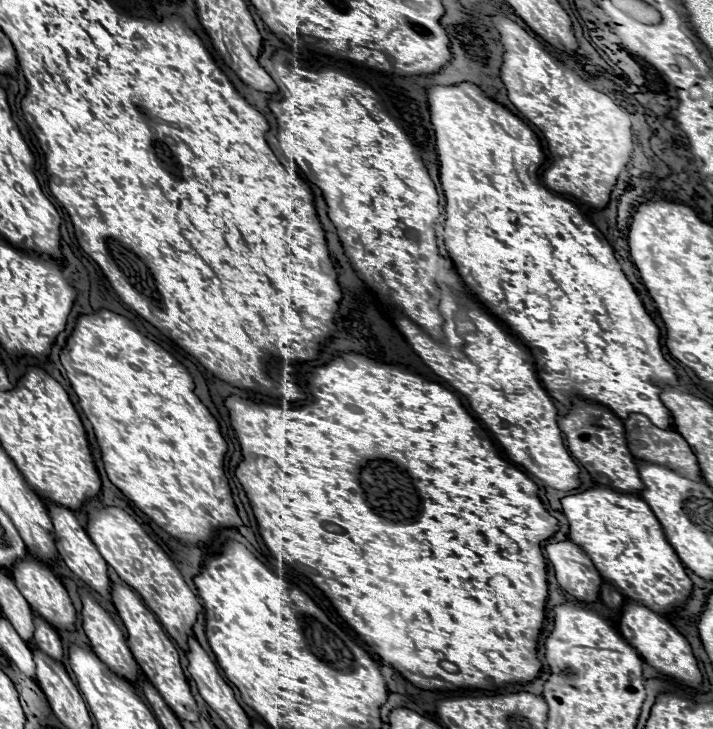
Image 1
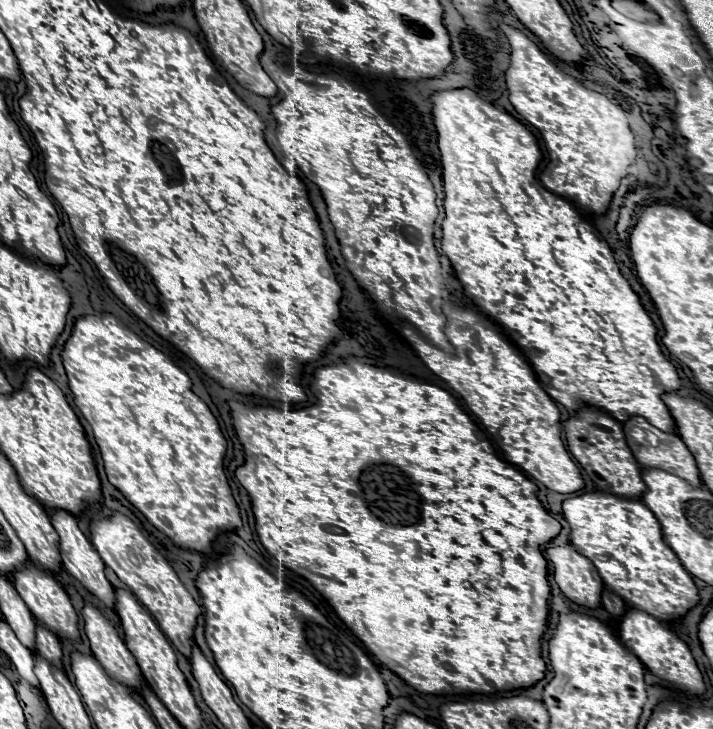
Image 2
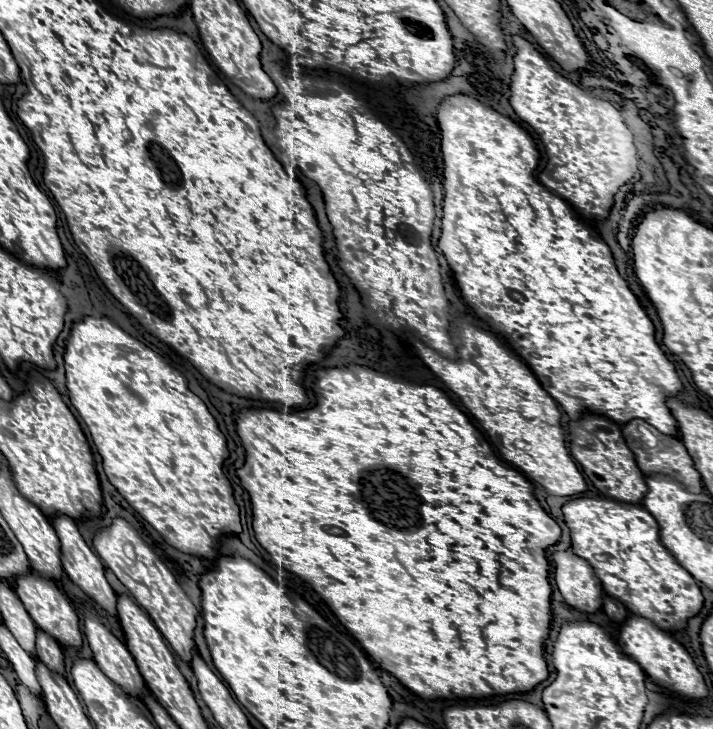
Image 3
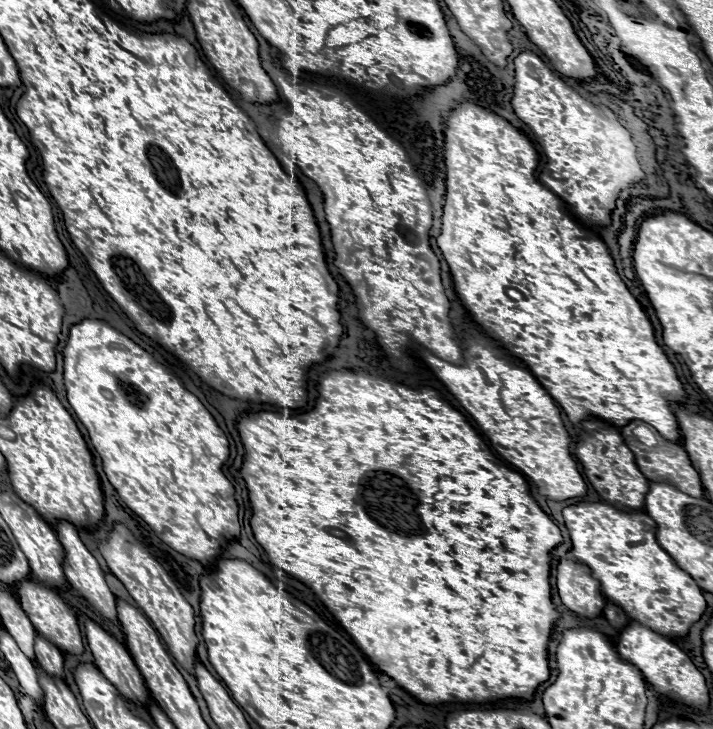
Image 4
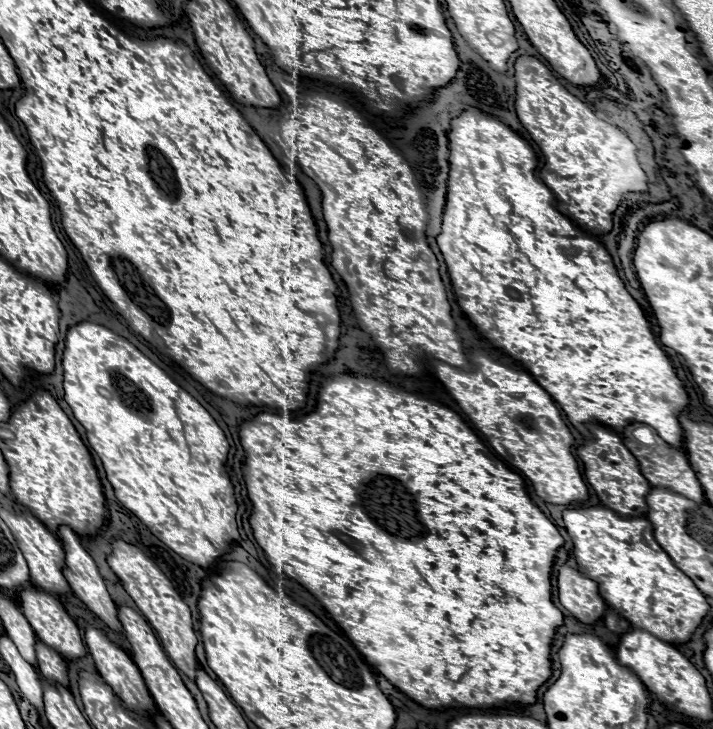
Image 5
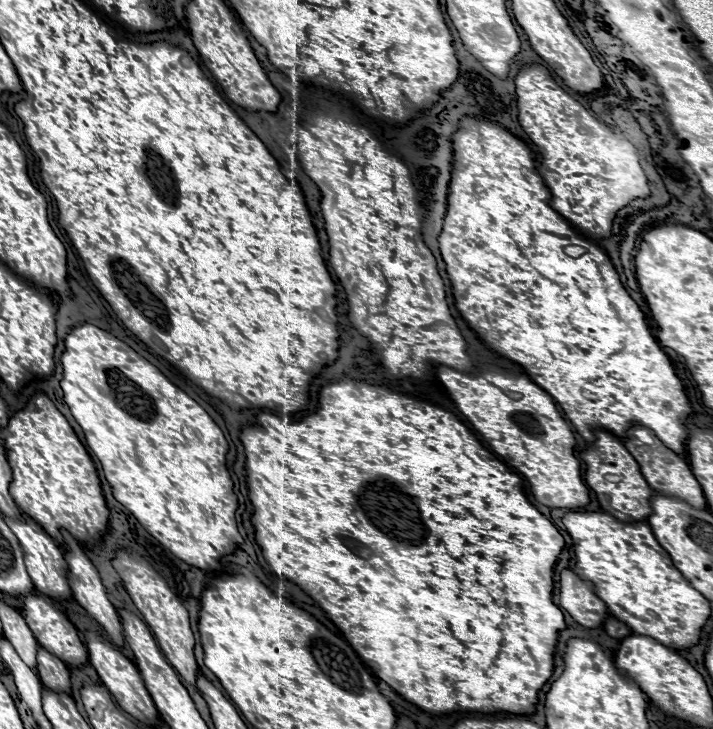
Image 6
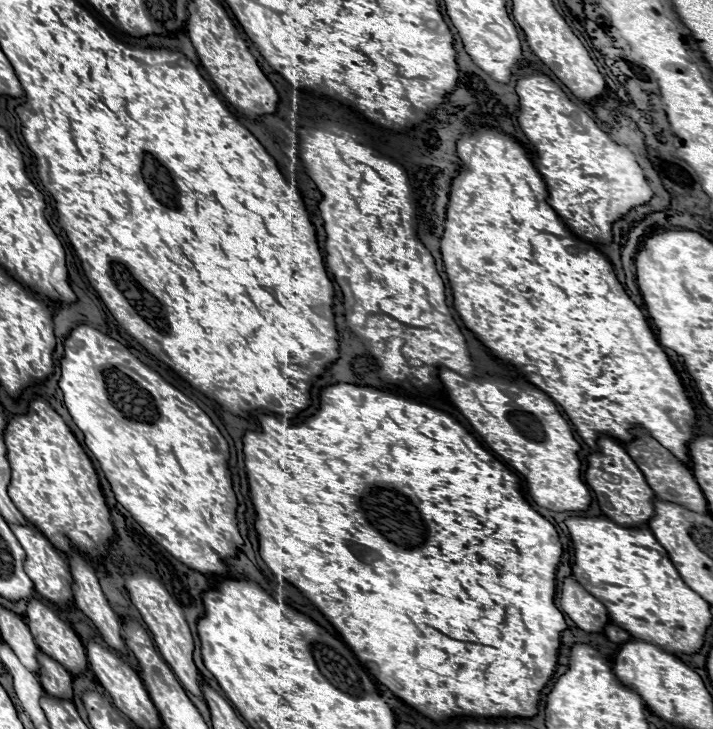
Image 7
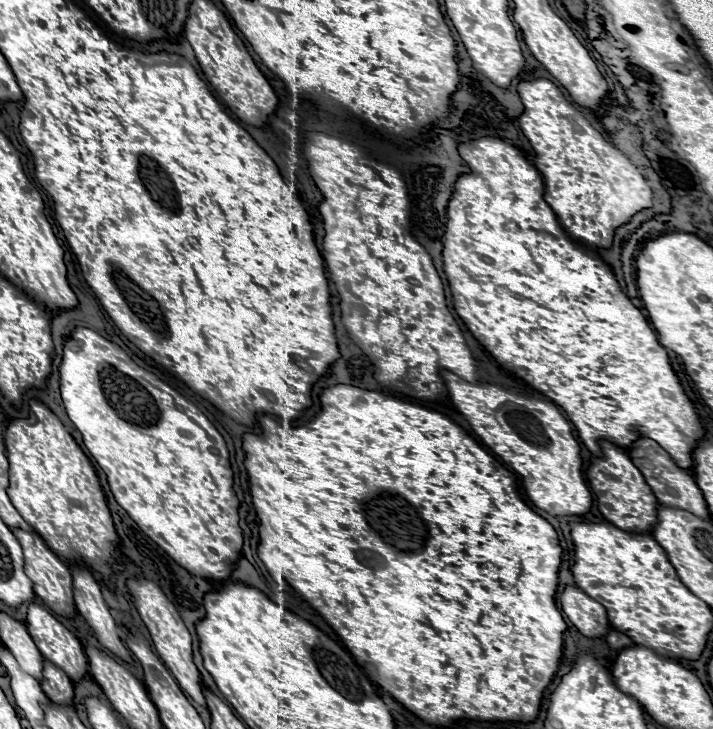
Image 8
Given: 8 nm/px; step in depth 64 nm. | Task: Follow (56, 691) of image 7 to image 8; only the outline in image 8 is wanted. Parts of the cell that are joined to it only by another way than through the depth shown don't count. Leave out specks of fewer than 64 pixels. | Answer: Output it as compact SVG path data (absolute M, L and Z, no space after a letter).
M44 660L44 678L42 678L42 690L46 692L46 696L60 706L72 706L72 698L74 698L74 684L70 678L66 678L66 674L62 674L62 670L58 670L52 662Z

